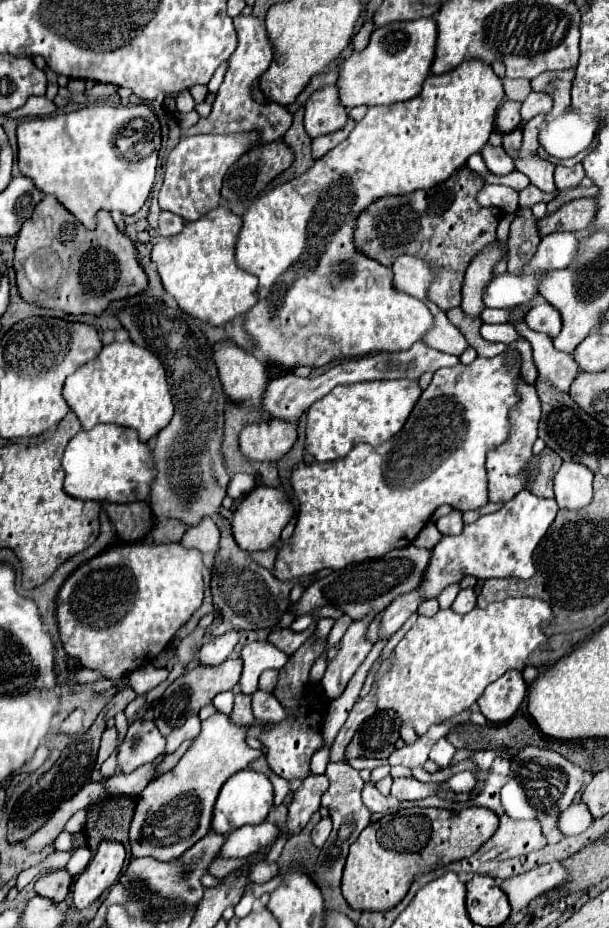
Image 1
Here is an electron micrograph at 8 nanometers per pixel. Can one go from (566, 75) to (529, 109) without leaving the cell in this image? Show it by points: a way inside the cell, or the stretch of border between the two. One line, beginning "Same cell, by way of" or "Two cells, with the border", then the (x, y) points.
Two cells, with the border (532, 91), (544, 92), (550, 94), (553, 97), (553, 107), (550, 115)

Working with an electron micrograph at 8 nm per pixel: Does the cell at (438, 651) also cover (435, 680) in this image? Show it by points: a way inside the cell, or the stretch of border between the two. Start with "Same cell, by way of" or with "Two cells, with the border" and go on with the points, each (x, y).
Same cell, by way of (444, 667)

